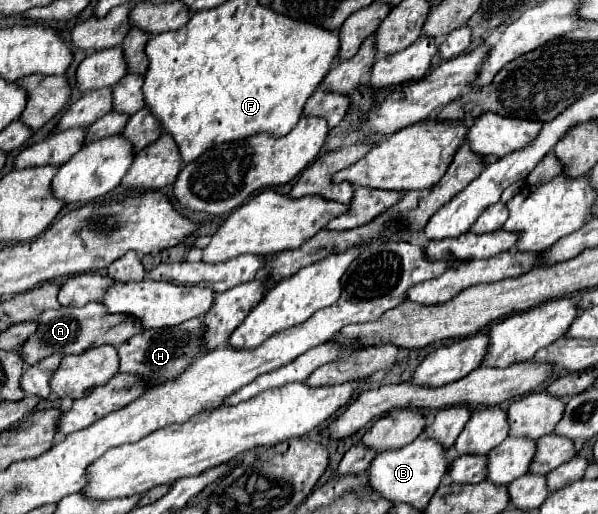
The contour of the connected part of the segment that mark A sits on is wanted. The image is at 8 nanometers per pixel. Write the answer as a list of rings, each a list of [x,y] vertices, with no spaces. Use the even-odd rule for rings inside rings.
[[[89,303],[81,309],[61,307],[57,311],[45,311],[45,313],[41,313],[41,317],[35,323],[37,323],[37,333],[33,333],[33,337],[29,337],[29,341],[25,341],[25,345],[19,347],[19,353],[27,367],[35,365],[37,361],[41,361],[43,357],[49,357],[53,353],[81,355],[83,351],[101,347],[101,345],[119,347],[129,337],[141,333],[141,325],[137,323],[137,319],[131,319],[125,315],[107,315],[103,303]]]

